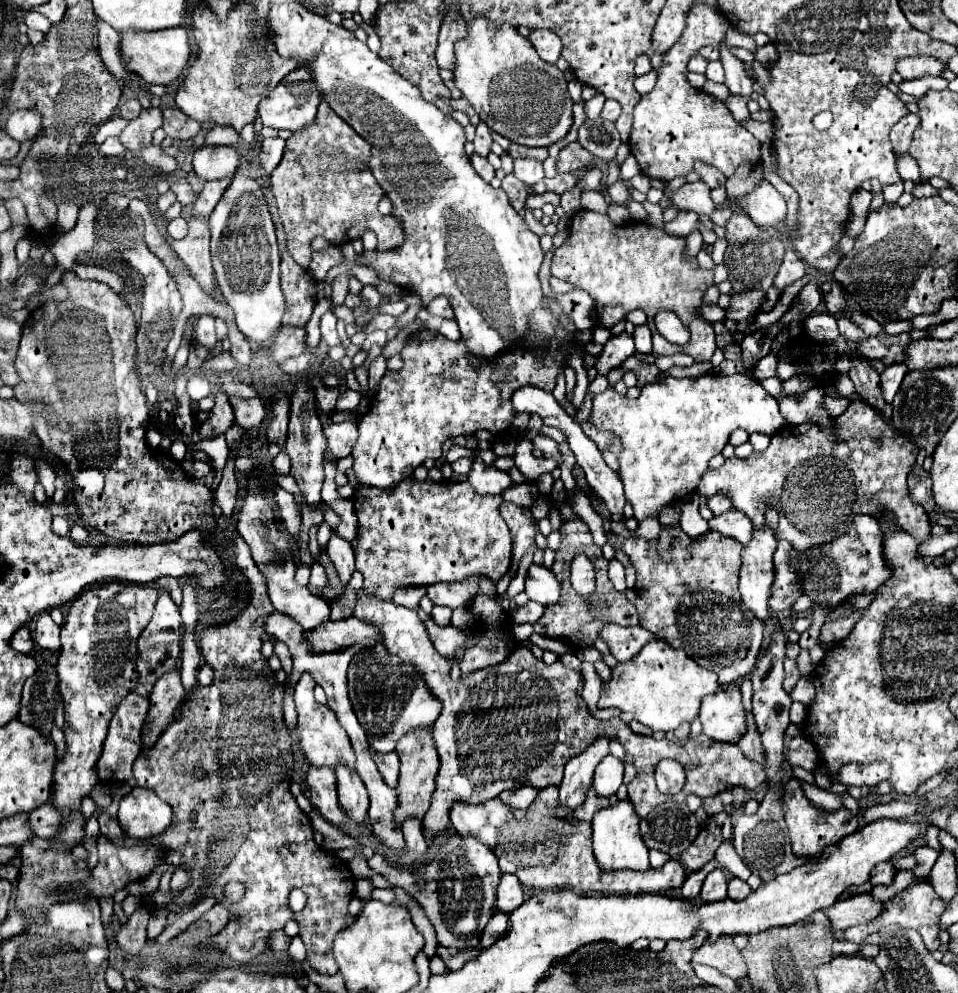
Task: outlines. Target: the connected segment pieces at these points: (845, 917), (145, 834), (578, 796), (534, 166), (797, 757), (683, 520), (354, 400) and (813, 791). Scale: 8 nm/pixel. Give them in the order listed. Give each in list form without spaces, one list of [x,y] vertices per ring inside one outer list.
[[[862,893],[834,903],[824,913],[830,917],[834,929],[844,929],[858,923],[874,921],[882,913],[882,907],[884,907],[884,901],[874,899],[872,893]]]
[[[134,787],[118,809],[118,821],[132,839],[150,839],[172,825],[174,811],[152,789]]]
[[[600,737],[596,739],[586,751],[582,751],[576,759],[570,759],[566,763],[564,779],[560,783],[560,807],[568,807],[570,811],[576,811],[584,799],[588,789],[592,787],[592,775],[596,765],[606,757],[608,751],[608,739]]]
[[[516,159],[514,175],[526,185],[536,185],[540,179],[544,179],[544,169],[542,163],[536,163],[534,159]]]
[[[796,735],[790,739],[785,758],[790,765],[801,766],[809,772],[813,772],[818,767],[818,751],[802,735]]]
[[[698,493],[688,495],[688,501],[680,503],[680,527],[688,537],[700,537],[708,531],[708,521],[704,521],[698,513]]]
[[[346,391],[346,393],[342,393],[338,397],[334,411],[346,411],[346,413],[350,413],[350,411],[354,411],[358,407],[358,403],[360,403],[360,393],[358,391]]]
[[[804,783],[804,789],[806,789],[808,799],[812,799],[816,805],[822,805],[822,807],[828,809],[828,811],[836,811],[836,809],[842,805],[840,795],[836,795],[836,793],[822,791],[820,787],[814,787],[814,785],[810,785],[810,783]]]

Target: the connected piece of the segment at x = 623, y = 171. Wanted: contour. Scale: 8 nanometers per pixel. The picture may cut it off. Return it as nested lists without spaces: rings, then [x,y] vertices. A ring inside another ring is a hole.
[[[628,155],[628,157],[624,159],[624,163],[620,165],[620,179],[622,179],[622,181],[628,181],[628,179],[632,179],[632,177],[638,175],[638,173],[640,173],[640,167],[638,167],[634,155]]]

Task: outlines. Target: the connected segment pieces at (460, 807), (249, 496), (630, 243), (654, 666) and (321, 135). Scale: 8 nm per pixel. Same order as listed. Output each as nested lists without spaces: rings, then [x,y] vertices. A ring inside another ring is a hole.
[[[558,787],[540,789],[536,801],[526,811],[516,811],[504,805],[498,797],[486,803],[454,803],[450,809],[450,821],[458,833],[476,833],[476,837],[490,847],[500,863],[502,873],[518,875],[522,885],[530,885],[540,891],[598,891],[602,885],[602,871],[582,869],[594,865],[592,855],[592,827],[590,823],[576,823],[570,813],[556,807]]]
[[[268,471],[250,473],[246,477],[246,487],[244,487],[246,493],[240,499],[240,509],[236,511],[236,517],[238,517],[236,529],[248,543],[256,567],[266,577],[268,597],[270,597],[272,605],[278,611],[292,615],[292,619],[296,619],[304,629],[312,629],[330,619],[330,607],[324,599],[318,599],[316,595],[312,595],[308,591],[308,587],[296,583],[296,579],[294,579],[296,567],[300,563],[300,555],[298,555],[298,547],[294,551],[292,537],[284,529],[282,521],[278,521],[278,507],[274,503],[272,489],[276,489],[276,477]]]
[[[580,209],[578,213],[572,215],[570,221],[570,229],[564,245],[560,249],[554,251],[552,257],[552,275],[558,279],[564,279],[568,283],[574,283],[576,289],[584,289],[586,293],[590,293],[590,297],[596,301],[596,309],[600,315],[600,323],[604,327],[614,327],[620,319],[624,319],[630,311],[634,309],[642,309],[646,311],[647,325],[656,339],[656,349],[652,349],[652,355],[660,357],[660,355],[674,355],[674,353],[688,353],[692,355],[696,361],[710,361],[710,357],[716,351],[716,343],[714,343],[714,329],[712,325],[702,317],[700,313],[700,303],[702,303],[702,295],[704,291],[714,283],[712,281],[712,273],[710,271],[702,271],[698,269],[696,261],[682,261],[682,249],[684,249],[684,239],[676,237],[676,235],[668,235],[658,227],[650,227],[646,223],[624,223],[620,227],[612,225],[608,215],[600,215],[594,211],[586,211]],[[662,309],[674,311],[682,323],[690,329],[692,337],[690,341],[680,347],[680,345],[672,345],[668,343],[654,327],[654,315]]]
[[[654,639],[652,643],[646,643],[636,659],[618,663],[612,669],[612,679],[604,683],[598,709],[616,707],[632,713],[636,721],[652,731],[676,731],[682,723],[692,723],[698,717],[702,697],[716,693],[718,689],[720,683],[714,671],[698,665],[684,651],[674,651],[668,643]]]
[[[328,103],[318,105],[318,117],[312,123],[312,127],[294,133],[286,141],[282,163],[278,163],[278,167],[272,171],[270,181],[272,181],[272,193],[278,203],[278,213],[288,237],[288,251],[300,267],[308,269],[310,255],[312,255],[310,245],[316,237],[324,237],[332,245],[346,245],[350,241],[362,239],[364,231],[370,229],[376,233],[376,239],[378,239],[376,251],[390,251],[404,243],[406,235],[404,235],[404,225],[400,223],[400,219],[394,215],[380,215],[378,211],[378,203],[384,197],[384,191],[380,191],[380,185],[376,183],[372,171],[368,167],[346,171],[346,165],[350,161],[368,161],[370,157],[372,157],[370,145],[348,123],[344,123],[338,115],[334,115]]]

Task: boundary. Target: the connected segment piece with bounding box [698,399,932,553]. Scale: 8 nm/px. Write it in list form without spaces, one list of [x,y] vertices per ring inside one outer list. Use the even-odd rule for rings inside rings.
[[[860,399],[852,401],[850,407],[832,421],[832,433],[838,437],[838,441],[830,441],[820,429],[820,425],[814,423],[786,425],[776,435],[772,435],[772,441],[766,451],[752,453],[746,459],[730,457],[724,461],[722,467],[708,469],[704,473],[704,479],[700,481],[698,493],[704,497],[716,493],[728,495],[734,509],[750,517],[754,529],[766,529],[764,515],[768,509],[774,507],[780,515],[778,527],[774,529],[774,537],[790,541],[798,553],[804,553],[808,551],[808,547],[814,545],[826,545],[836,537],[848,533],[848,529],[854,525],[856,515],[880,517],[882,513],[892,513],[896,525],[908,531],[912,537],[928,537],[932,527],[928,521],[928,513],[910,499],[906,485],[906,477],[912,471],[920,449],[904,435],[894,431],[890,423],[886,423],[868,403]]]

